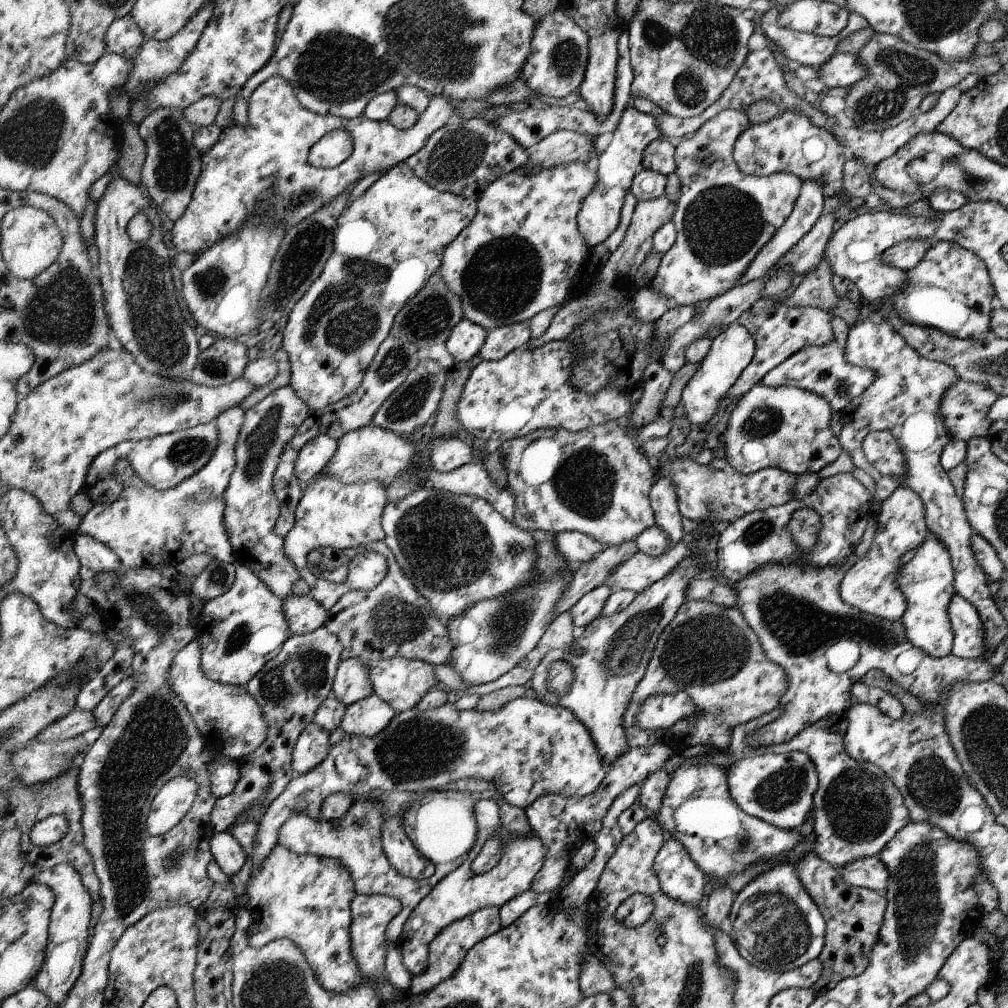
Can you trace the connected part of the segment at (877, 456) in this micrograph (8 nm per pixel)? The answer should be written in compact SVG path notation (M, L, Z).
M890 431L871 432L863 443L867 459L883 474L900 477L907 468L903 449Z

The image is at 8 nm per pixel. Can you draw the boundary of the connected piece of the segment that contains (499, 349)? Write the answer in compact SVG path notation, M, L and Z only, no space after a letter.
M528 322L495 328L488 334L486 342L479 350L479 356L483 361L499 361L513 350L526 345L530 338Z

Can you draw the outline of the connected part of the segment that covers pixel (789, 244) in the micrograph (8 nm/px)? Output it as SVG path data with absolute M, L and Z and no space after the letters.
M803 181L802 194L798 198L798 202L795 204L794 210L791 212L790 218L787 222L775 232L775 235L768 242L767 246L755 256L752 260L748 270L744 273L744 276L739 280L736 285L744 284L745 282L763 277L766 273L771 272L771 268L775 265L775 262L788 252L789 248L792 248L808 231L816 224L816 221L820 218L823 211L823 204L825 203L825 196L823 195L823 183L818 181Z

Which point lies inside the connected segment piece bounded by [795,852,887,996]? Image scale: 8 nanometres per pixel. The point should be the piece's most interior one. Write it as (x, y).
(854, 915)

